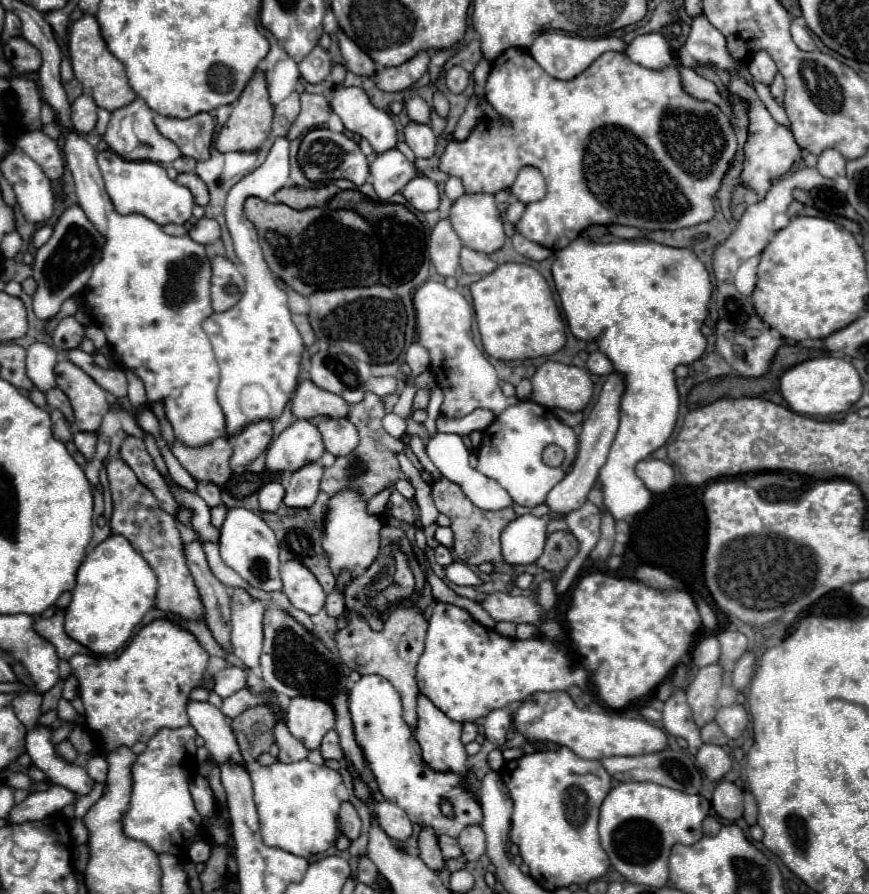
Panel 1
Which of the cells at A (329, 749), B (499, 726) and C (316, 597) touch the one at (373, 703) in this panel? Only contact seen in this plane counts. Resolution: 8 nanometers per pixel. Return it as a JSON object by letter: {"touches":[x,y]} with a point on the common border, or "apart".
{"A":"apart","B":"apart","C":"apart"}

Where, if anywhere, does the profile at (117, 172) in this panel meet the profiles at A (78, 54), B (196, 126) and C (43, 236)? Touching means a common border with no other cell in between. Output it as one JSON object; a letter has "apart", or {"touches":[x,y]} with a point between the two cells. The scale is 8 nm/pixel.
{"A":"apart","B":"apart","C":"apart"}

